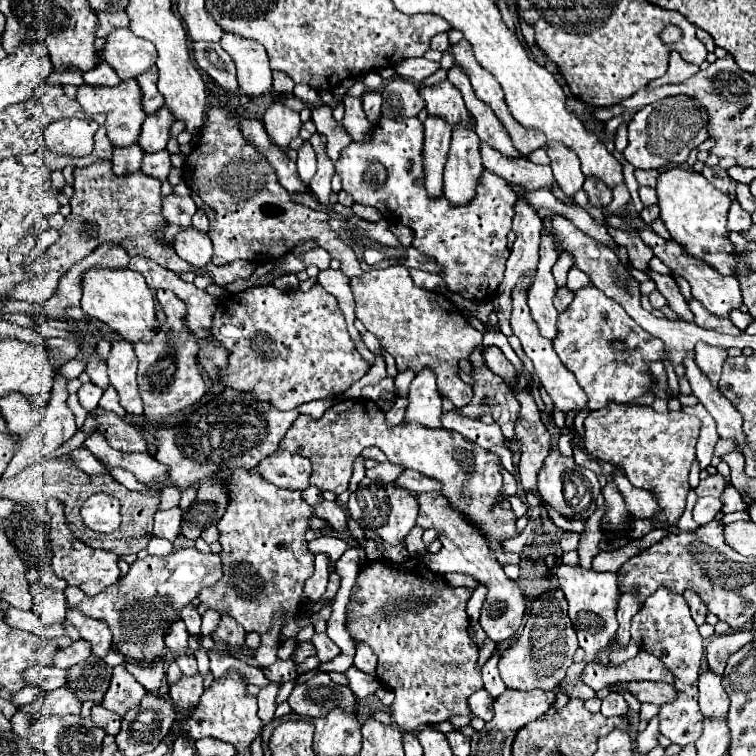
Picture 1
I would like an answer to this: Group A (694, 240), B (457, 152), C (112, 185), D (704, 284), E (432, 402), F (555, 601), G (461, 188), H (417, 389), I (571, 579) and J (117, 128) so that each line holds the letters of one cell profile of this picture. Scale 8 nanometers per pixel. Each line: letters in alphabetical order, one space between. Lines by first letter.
A
B G
C
D
E H
F
I
J

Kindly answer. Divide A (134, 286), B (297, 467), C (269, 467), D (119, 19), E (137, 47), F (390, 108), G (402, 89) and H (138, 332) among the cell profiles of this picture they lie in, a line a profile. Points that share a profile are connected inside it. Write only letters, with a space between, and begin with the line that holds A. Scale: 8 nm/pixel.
A H
B C
D
E
F G

